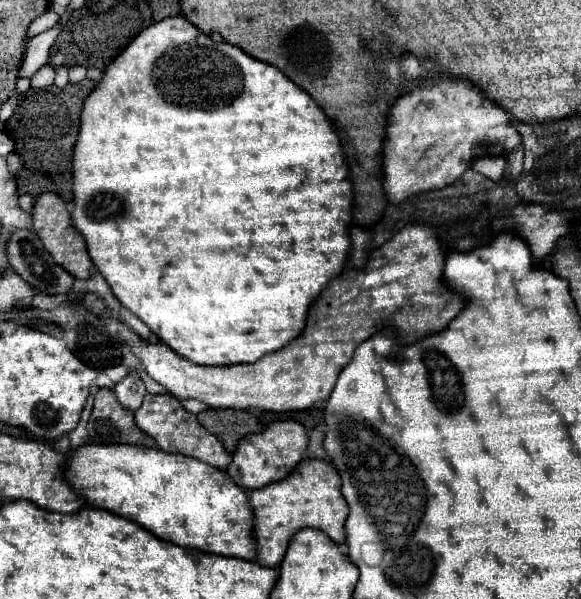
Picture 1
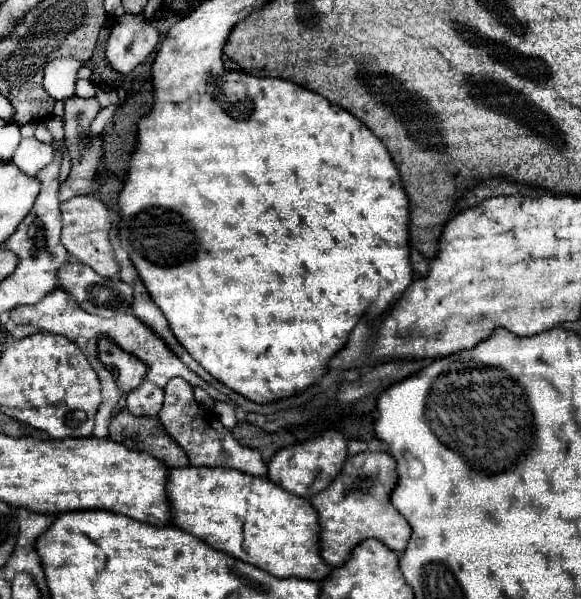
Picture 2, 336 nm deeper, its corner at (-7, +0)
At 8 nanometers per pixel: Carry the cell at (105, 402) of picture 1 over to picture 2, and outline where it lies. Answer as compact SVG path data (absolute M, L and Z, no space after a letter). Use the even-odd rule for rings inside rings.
M125 408L111 418L109 438L129 450L147 452L169 468L189 466L187 454L171 440L159 418L137 418Z

